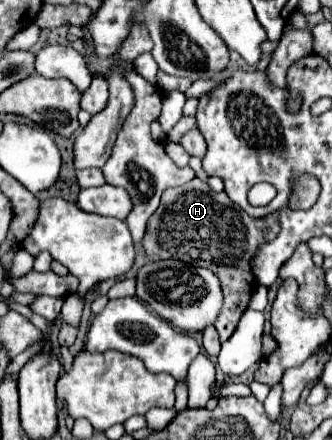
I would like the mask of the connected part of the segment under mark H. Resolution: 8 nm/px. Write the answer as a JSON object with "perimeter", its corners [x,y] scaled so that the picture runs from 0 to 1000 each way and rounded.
{"perimeter":[[[587,402],[563,420],[521,425],[491,439],[479,475],[443,502],[431,561],[443,580],[467,580],[473,589],[539,589],[569,602],[623,607],[660,625],[678,684],[648,748],[672,780],[702,761],[744,702],[756,661],[768,657],[768,634],[750,607],[756,580],[792,548],[828,543],[840,520],[834,484],[804,489],[798,498],[756,498],[738,480],[708,470],[678,439],[636,434],[617,411]]]}

